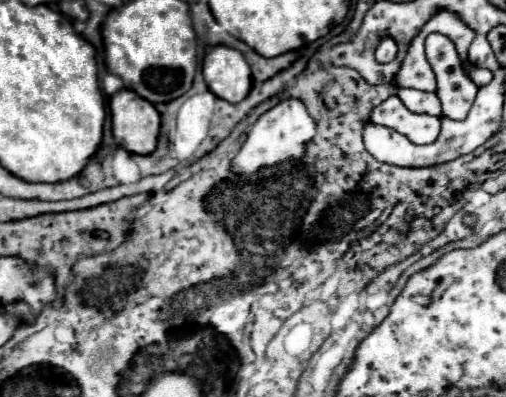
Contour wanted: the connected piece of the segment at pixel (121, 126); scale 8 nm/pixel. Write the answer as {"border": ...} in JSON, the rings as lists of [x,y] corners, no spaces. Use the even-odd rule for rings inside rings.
{"border":[[[122,89],[110,97],[110,115],[116,145],[136,155],[150,155],[156,149],[160,113],[150,101]]]}

